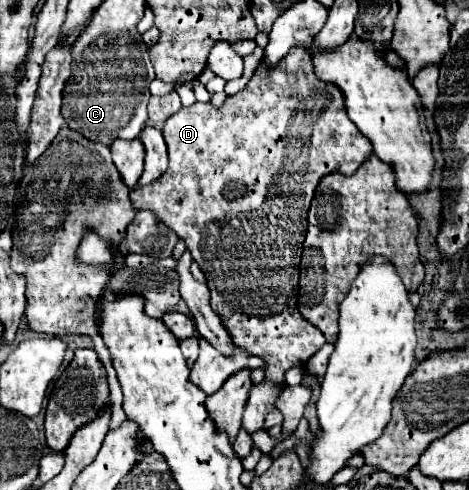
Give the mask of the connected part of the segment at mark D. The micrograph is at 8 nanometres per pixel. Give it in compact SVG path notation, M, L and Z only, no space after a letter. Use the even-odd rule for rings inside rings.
M293 47L293 51L273 67L259 63L247 87L227 97L221 107L213 107L211 103L181 107L167 119L163 137L169 149L169 169L157 181L135 187L129 199L137 211L153 211L159 223L167 223L167 227L187 243L187 249L207 277L211 307L221 317L233 343L267 361L267 381L251 389L243 413L243 429L255 433L263 427L265 415L273 411L283 373L303 365L325 345L325 335L307 319L301 319L297 311L299 261L315 187L321 177L331 171L353 175L373 153L373 147L347 117L341 89L317 79L311 53L303 47ZM229 293L241 295L243 299L229 299Z

